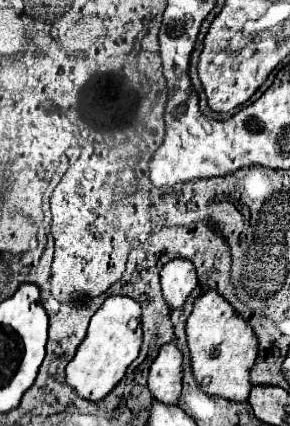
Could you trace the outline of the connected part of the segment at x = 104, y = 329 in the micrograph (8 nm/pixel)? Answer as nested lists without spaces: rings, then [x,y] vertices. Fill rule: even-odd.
[[[107,296],[101,308],[89,322],[87,336],[79,344],[73,360],[67,364],[65,382],[77,392],[77,396],[97,402],[105,398],[115,384],[125,376],[129,364],[139,356],[141,348],[141,308],[129,296]]]

